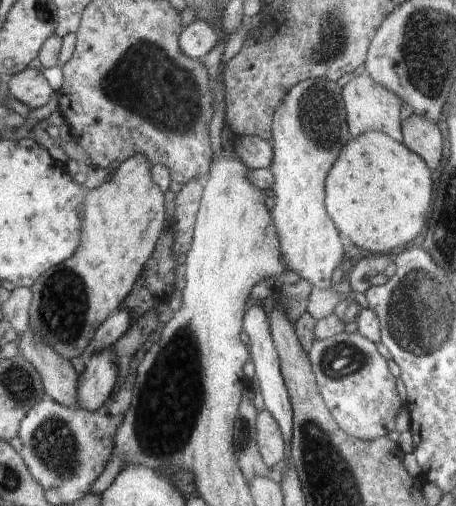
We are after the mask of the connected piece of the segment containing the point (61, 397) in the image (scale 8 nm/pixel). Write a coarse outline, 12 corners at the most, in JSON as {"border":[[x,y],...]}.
{"border":[[28,329],[20,353],[45,397],[75,407],[79,374]]}

